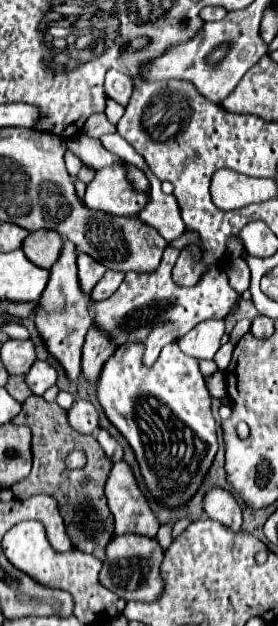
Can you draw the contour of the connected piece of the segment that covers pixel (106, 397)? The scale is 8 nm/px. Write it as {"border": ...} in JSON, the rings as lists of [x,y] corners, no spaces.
{"border":[[[131,343],[119,347],[107,359],[97,381],[97,399],[105,417],[133,449],[141,477],[153,499],[169,509],[179,509],[187,505],[199,491],[217,453],[217,423],[211,415],[211,395],[205,387],[205,379],[199,371],[197,359],[185,355],[177,343],[165,345],[159,359],[151,367],[143,365],[143,351],[144,345]]]}

